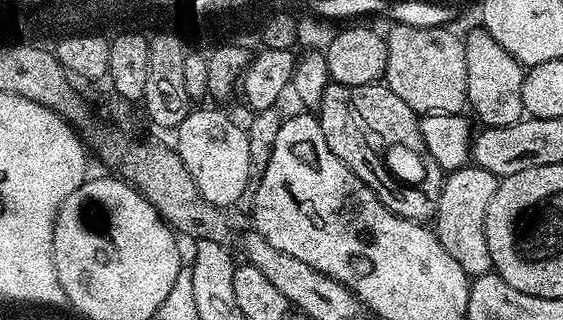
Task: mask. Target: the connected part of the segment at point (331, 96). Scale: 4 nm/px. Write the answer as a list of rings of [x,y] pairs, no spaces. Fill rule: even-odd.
[[[331,82],[327,84],[322,101],[316,109],[318,125],[324,134],[324,142],[328,142],[328,150],[332,150],[332,154],[336,154],[336,158],[340,158],[340,162],[344,162],[344,166],[348,166],[348,170],[356,174],[356,178],[360,178],[365,185],[368,185],[388,210],[392,210],[398,217],[419,222],[427,221],[427,217],[429,215],[431,217],[434,212],[433,199],[423,191],[423,187],[404,184],[391,175],[383,160],[383,153],[374,149],[375,141],[367,138],[368,132],[358,120],[357,114],[353,112],[351,103],[346,104],[348,96],[343,84]],[[365,137],[368,140],[362,144],[362,139]]]

